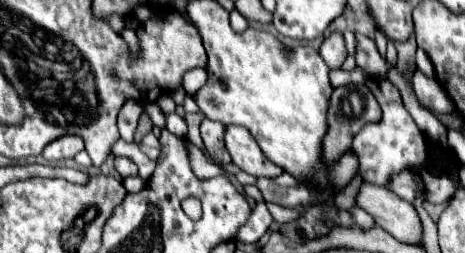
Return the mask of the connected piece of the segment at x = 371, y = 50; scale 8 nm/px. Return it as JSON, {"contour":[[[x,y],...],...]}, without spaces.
{"contour":[[[356,33],[358,39],[358,51],[356,51],[356,63],[360,65],[360,69],[364,69],[366,73],[374,73],[380,79],[388,77],[388,65],[386,59],[378,53],[376,43],[372,39],[368,39],[366,35]]]}

